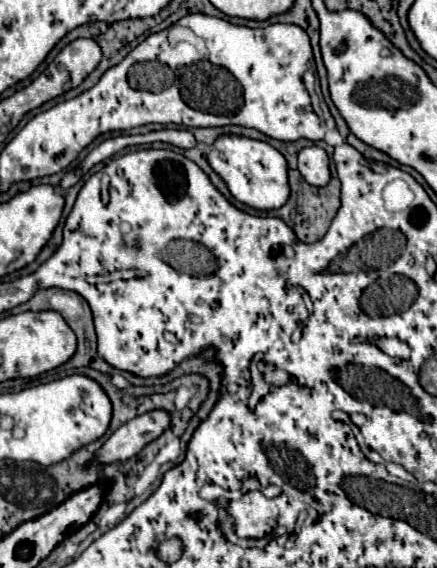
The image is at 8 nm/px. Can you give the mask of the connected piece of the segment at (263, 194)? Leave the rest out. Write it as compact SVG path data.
M236 135L220 137L220 145L210 151L210 167L228 185L232 197L252 209L258 211L280 209L288 201L290 187L286 159L268 143Z

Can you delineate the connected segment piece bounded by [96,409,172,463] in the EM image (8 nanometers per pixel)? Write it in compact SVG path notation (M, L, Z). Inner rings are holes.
M152 409L136 419L124 423L112 433L112 437L96 451L100 463L126 461L140 453L150 441L158 439L172 421L172 413L166 409Z

